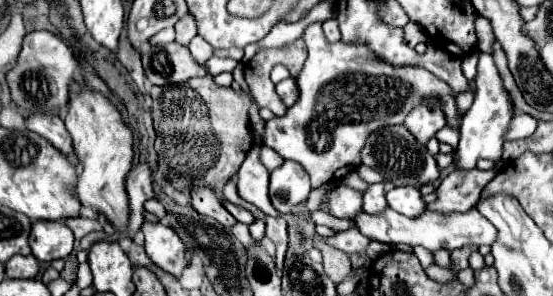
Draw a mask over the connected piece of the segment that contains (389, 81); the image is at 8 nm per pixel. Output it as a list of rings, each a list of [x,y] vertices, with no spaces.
[[[311,23],[307,25],[303,33],[305,47],[309,51],[309,57],[303,65],[303,71],[295,77],[297,89],[299,89],[299,99],[293,107],[287,109],[283,117],[273,117],[271,121],[265,123],[265,145],[277,151],[283,159],[299,163],[311,177],[311,185],[319,187],[329,181],[339,181],[343,175],[347,175],[353,167],[361,165],[359,151],[363,149],[365,137],[383,127],[383,125],[397,125],[403,123],[407,113],[419,105],[427,97],[439,97],[443,103],[443,113],[447,115],[447,125],[451,129],[459,127],[461,113],[455,103],[455,95],[451,87],[437,79],[433,73],[427,69],[413,69],[413,67],[391,67],[383,63],[375,53],[371,53],[365,45],[355,45],[355,43],[327,43],[323,35],[322,23]]]

